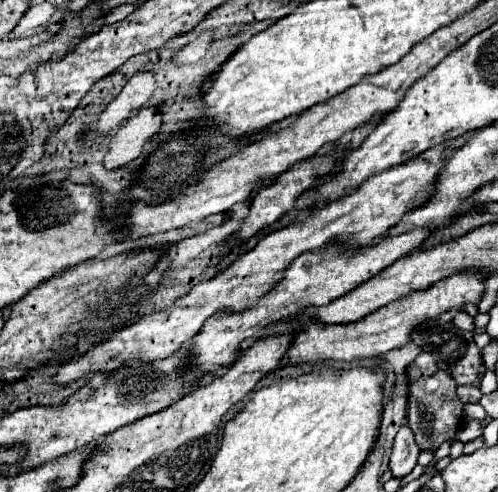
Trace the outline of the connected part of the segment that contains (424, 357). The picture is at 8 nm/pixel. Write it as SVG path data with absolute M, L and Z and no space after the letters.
M420 352L420 356L416 358L416 364L420 366L424 376L432 376L438 370L438 364L430 352Z

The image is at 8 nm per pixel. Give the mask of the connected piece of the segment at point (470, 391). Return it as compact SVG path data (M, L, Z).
M480 380L478 384L468 384L468 386L458 386L458 398L466 404L466 402L478 402L482 398L480 392Z

